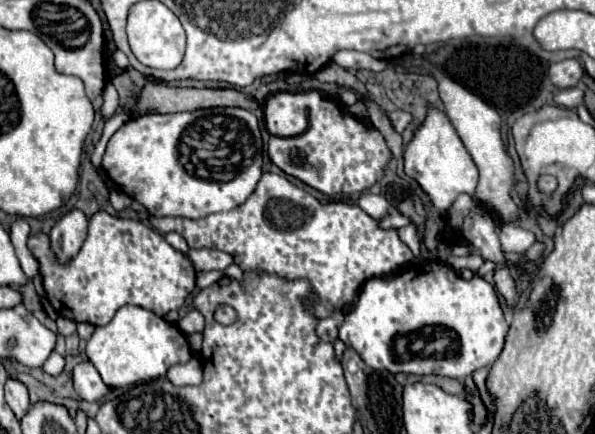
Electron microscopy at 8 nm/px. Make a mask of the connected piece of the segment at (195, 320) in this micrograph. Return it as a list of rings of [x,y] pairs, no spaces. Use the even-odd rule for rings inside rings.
[[[190,311],[184,319],[178,321],[178,327],[180,327],[180,331],[184,331],[184,333],[202,331],[202,329],[204,329],[204,317],[202,317],[200,311]]]

